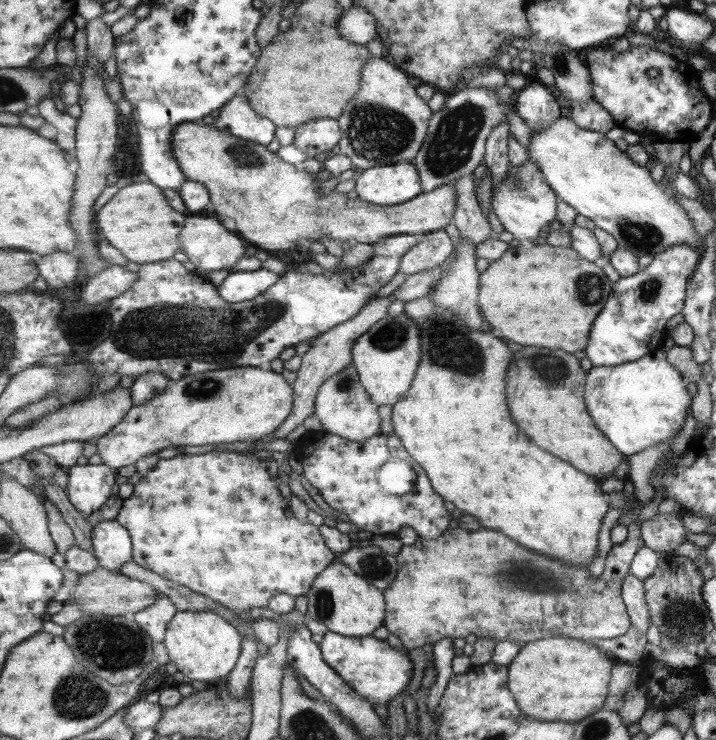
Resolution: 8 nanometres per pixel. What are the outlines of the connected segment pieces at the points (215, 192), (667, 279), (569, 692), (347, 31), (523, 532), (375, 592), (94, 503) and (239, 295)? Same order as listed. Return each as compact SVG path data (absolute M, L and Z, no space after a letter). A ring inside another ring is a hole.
M186 121L176 127L172 136L172 151L183 169L187 180L199 182L211 191L212 204L218 215L234 220L236 232L254 247L265 250L270 255L292 254L296 246L308 245L310 240L320 242L321 236L328 236L342 244L343 242L361 242L372 244L386 236L396 234L416 235L431 233L446 228L454 220L458 208L455 186L445 184L429 193L420 193L418 197L400 205L376 206L366 200L348 200L344 194L332 191L324 198L318 198L318 186L314 178L304 172L294 170L294 165L286 164L274 152L257 142L238 138L214 125L201 121Z
M677 244L655 254L653 261L645 269L640 269L629 277L620 277L607 298L604 314L600 314L600 318L596 318L596 326L592 326L592 338L588 342L588 350L584 350L593 367L624 365L626 362L639 361L643 356L656 352L668 336L666 329L668 320L683 312L684 296L687 296L687 286L695 273L696 264L698 258L688 258L688 246Z
M568 637L536 639L526 643L510 662L507 685L516 694L516 702L524 706L524 714L550 722L576 722L606 708L612 666L614 660L591 642Z
M352 6L349 10L343 10L338 27L339 33L345 39L360 46L366 46L368 42L379 38L375 16L363 7Z
M429 295L404 303L403 312L414 319L422 329L422 334L420 335L422 337L423 360L415 376L414 384L407 392L407 397L392 405L390 422L394 427L394 434L400 438L403 446L412 454L412 458L415 458L415 461L426 471L428 478L431 479L431 486L433 488L436 486L434 490L438 490L439 495L448 498L448 502L456 504L456 508L460 508L460 510L464 510L468 514L474 514L484 529L500 531L502 534L508 535L508 538L516 538L516 542L520 542L522 546L528 546L530 550L536 550L540 554L554 556L554 558L562 560L564 564L571 567L578 565L579 567L589 568L594 557L598 554L598 533L602 526L604 515L610 510L610 506L606 502L606 494L600 490L596 480L592 482L591 475L586 476L584 471L578 470L571 463L564 462L564 460L552 456L550 452L538 448L514 424L512 414L510 414L508 404L506 404L506 372L508 372L508 366L510 366L510 360L512 360L512 350L502 340L498 340L498 338L494 338L494 336L490 336L486 332L470 330L456 313L438 306Z
M335 560L327 569L324 569L307 592L308 619L318 620L326 625L328 631L335 634L352 636L371 636L376 628L384 622L383 590L370 584L370 580L346 566L343 562Z
M74 465L69 467L66 493L70 503L87 517L96 512L110 498L116 474L108 465Z
M264 268L233 271L219 285L219 291L226 302L251 301L266 293L278 280L279 274Z

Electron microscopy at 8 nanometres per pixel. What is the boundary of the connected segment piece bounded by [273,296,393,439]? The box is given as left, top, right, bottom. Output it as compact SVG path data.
M376 296L368 305L364 306L351 321L342 322L334 329L319 334L319 336L311 342L310 349L302 355L302 365L300 366L300 370L296 372L296 374L298 374L296 381L292 384L292 386L295 387L295 404L291 417L283 423L283 426L280 426L279 429L273 433L276 439L286 439L288 434L295 428L298 428L304 421L314 416L314 398L318 395L320 386L334 376L334 374L340 373L340 371L345 370L346 367L351 364L352 345L356 342L357 338L366 334L374 324L388 315L388 306L390 306L392 302L393 300L390 297Z

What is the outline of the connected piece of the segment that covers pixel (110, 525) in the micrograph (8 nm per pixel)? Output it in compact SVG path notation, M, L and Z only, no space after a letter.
M99 520L91 532L93 554L99 559L99 566L112 572L134 560L134 543L130 531L122 523L113 520Z

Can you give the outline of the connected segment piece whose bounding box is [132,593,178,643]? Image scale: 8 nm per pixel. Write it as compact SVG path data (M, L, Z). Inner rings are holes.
M159 593L158 600L152 606L135 612L132 617L149 638L160 643L164 641L168 623L177 611L172 601L163 593Z

